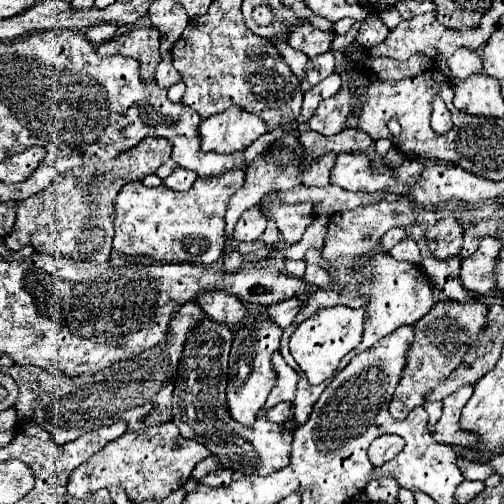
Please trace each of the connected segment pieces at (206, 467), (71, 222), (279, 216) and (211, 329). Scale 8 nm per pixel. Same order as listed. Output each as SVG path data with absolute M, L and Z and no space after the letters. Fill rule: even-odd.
M210 456L210 458L202 460L202 462L196 466L196 470L192 472L192 478L194 478L194 480L200 480L202 476L206 476L208 472L212 472L212 470L216 470L216 468L218 468L218 462L216 462L214 456Z
M144 138L136 148L122 152L120 156L108 162L90 162L78 170L70 170L60 174L52 186L46 190L22 200L16 204L16 222L10 234L2 238L4 246L12 252L30 244L40 254L62 254L70 260L92 260L92 262L106 262L112 252L112 236L114 236L114 198L122 190L124 184L132 180L142 180L148 174L154 174L158 166L162 166L170 158L172 146L168 140L162 138Z
M266 194L262 198L262 206L268 208L270 218L276 220L282 238L288 244L296 244L302 240L304 234L304 226L310 224L310 218L314 216L314 208L312 204L280 204L272 198L272 194Z
M214 320L200 322L188 336L182 360L178 366L176 384L172 390L172 422L180 428L184 438L192 438L204 444L224 468L242 474L260 474L268 476L288 466L290 462L290 448L292 448L292 434L286 432L280 424L272 424L266 418L266 410L276 406L278 402L292 402L296 392L296 372L286 364L282 354L276 350L272 363L277 373L277 382L272 389L272 396L268 398L264 410L258 414L252 426L242 426L234 422L226 408L224 388L222 382L228 380L228 352L232 344L232 332L228 326L222 326Z

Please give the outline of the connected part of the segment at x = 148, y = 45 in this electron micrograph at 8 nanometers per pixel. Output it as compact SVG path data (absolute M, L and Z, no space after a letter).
M136 28L132 32L126 32L122 36L114 36L112 40L100 44L96 48L100 58L108 58L114 54L134 58L140 64L140 74L146 82L154 80L156 66L160 64L160 34L156 28Z

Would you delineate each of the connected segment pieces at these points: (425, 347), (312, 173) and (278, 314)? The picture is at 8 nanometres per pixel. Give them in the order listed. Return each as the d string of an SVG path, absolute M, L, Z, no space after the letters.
M472 298L468 302L442 300L436 302L432 310L414 324L414 344L408 350L408 364L404 366L400 384L390 402L390 414L396 420L404 420L414 406L422 406L426 402L424 396L460 366L468 346L478 340L478 334L484 330L486 314L488 306L480 298Z
M326 154L326 156L314 160L310 164L310 168L304 170L302 184L306 184L306 186L328 186L334 160L336 160L336 154Z
M288 298L288 300L282 300L280 304L266 306L268 316L272 316L272 320L274 320L280 328L288 328L288 326L294 322L298 310L300 310L300 300L298 300L298 298Z

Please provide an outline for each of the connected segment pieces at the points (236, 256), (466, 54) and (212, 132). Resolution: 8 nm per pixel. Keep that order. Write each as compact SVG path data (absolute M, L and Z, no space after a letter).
M224 252L224 270L234 272L242 264L242 254L240 252Z
M458 48L450 58L448 58L448 66L452 70L454 76L458 78L468 78L474 74L482 74L482 60L476 52L468 50L468 48Z
M232 106L220 114L202 120L198 126L200 134L200 150L202 152L218 152L218 154L232 154L248 148L256 138L266 132L266 124L244 112L238 106Z

